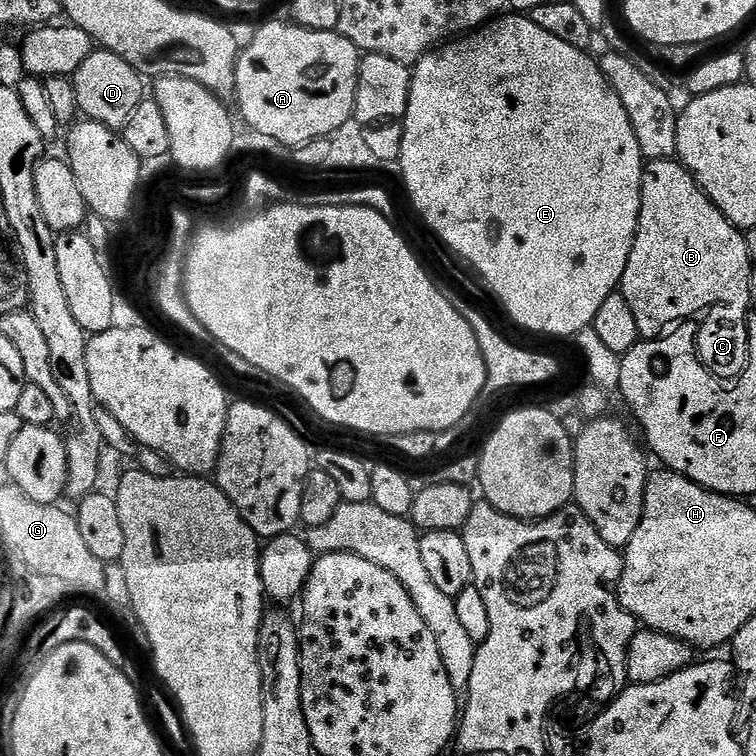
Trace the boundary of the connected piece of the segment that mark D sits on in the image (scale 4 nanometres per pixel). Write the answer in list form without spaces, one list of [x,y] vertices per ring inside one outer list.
[[[93,50],[70,79],[78,98],[79,115],[113,130],[122,130],[126,122],[130,122],[130,114],[134,114],[146,98],[145,77],[130,66],[126,58],[118,58],[113,52]]]

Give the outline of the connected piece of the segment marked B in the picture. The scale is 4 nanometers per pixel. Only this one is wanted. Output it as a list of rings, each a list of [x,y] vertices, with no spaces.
[[[679,159],[674,160],[649,160],[644,166],[644,177],[642,178],[642,190],[640,191],[640,217],[638,218],[638,230],[634,238],[634,246],[630,250],[630,262],[626,262],[626,274],[622,274],[622,282],[619,292],[624,295],[626,302],[630,302],[630,311],[638,322],[638,330],[641,337],[655,338],[665,335],[666,330],[671,329],[682,318],[686,318],[689,312],[696,312],[696,309],[704,308],[705,305],[723,302],[730,304],[730,310],[735,315],[741,316],[742,312],[750,312],[753,307],[754,298],[750,294],[750,278],[754,274],[754,266],[750,262],[750,254],[746,250],[744,232],[736,228],[714,206],[714,202],[705,192],[700,189],[700,184],[688,173],[687,168],[680,163]]]

